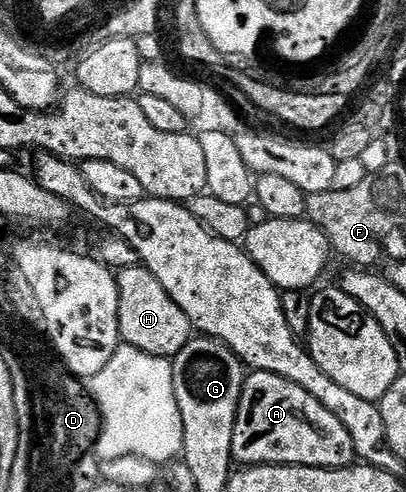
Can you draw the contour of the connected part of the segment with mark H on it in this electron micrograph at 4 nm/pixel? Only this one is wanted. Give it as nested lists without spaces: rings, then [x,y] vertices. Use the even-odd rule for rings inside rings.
[[[141,264],[117,270],[120,295],[120,335],[127,345],[136,347],[148,355],[173,359],[189,343],[192,326],[188,315],[177,306],[160,280]]]

